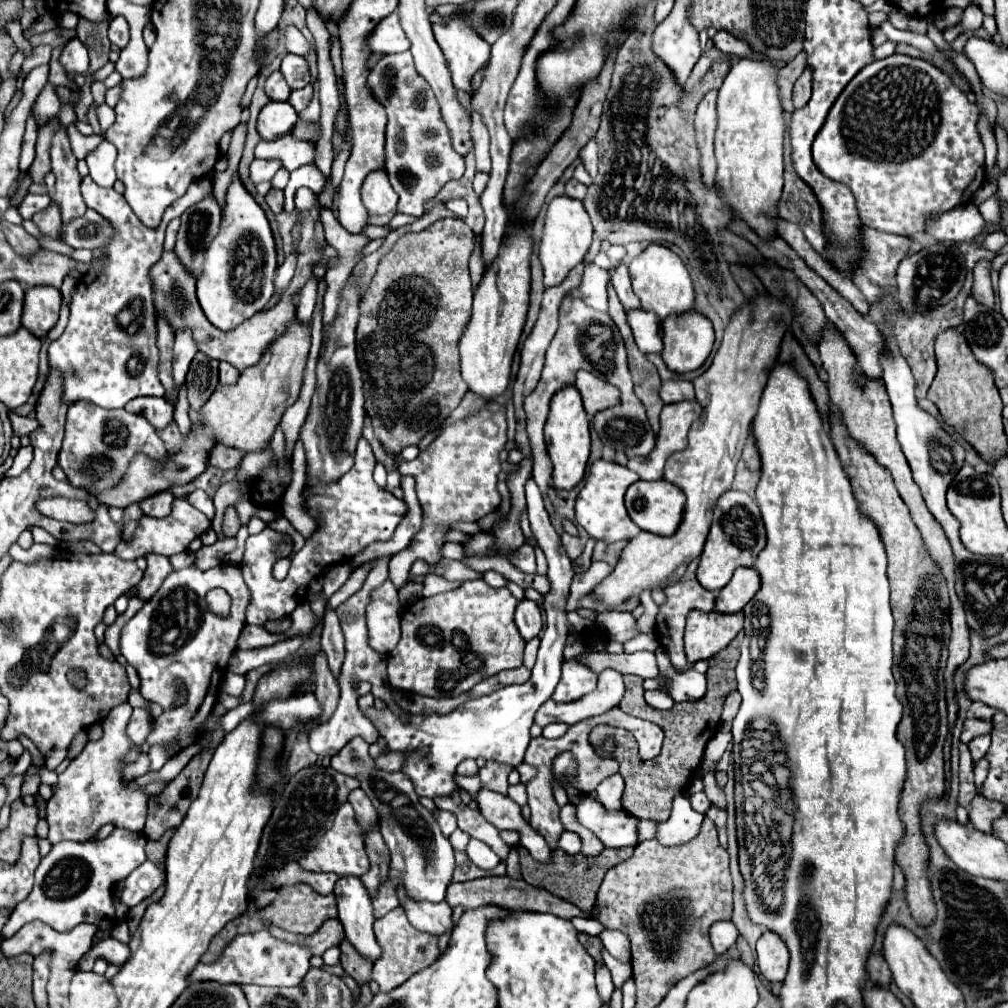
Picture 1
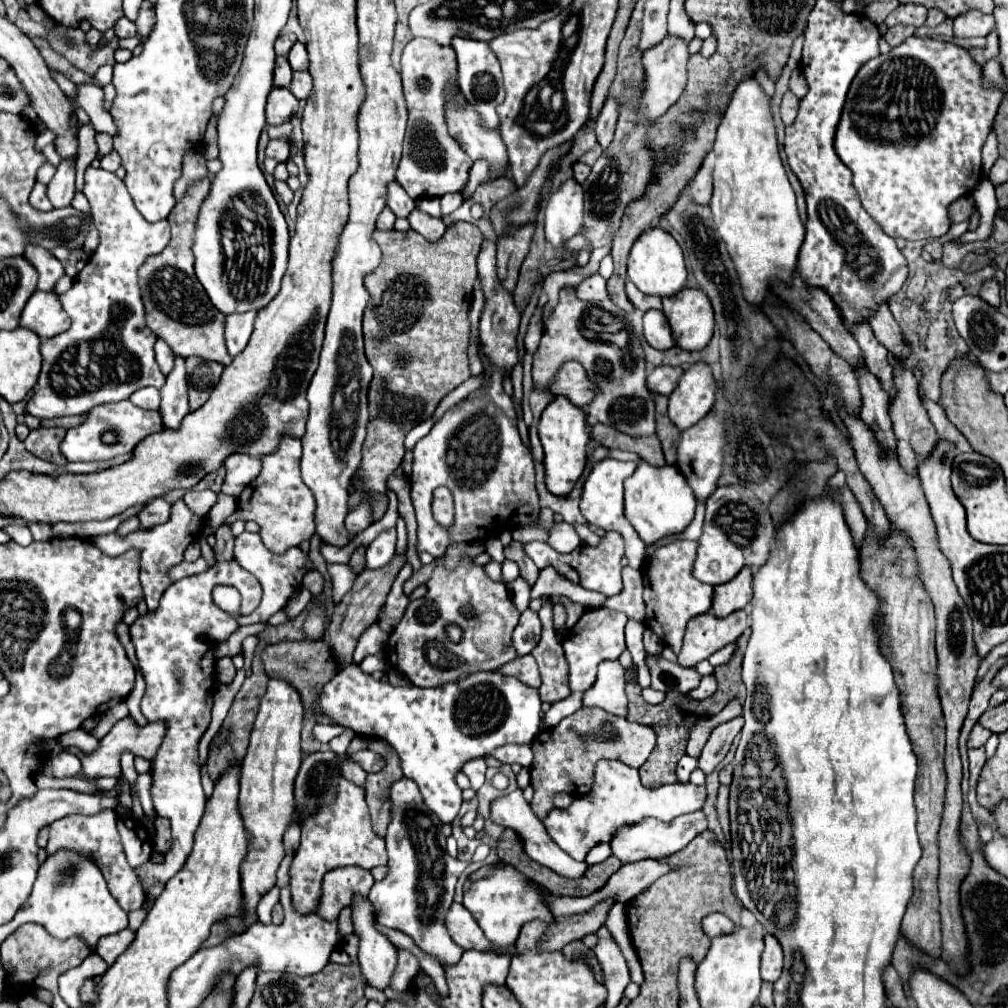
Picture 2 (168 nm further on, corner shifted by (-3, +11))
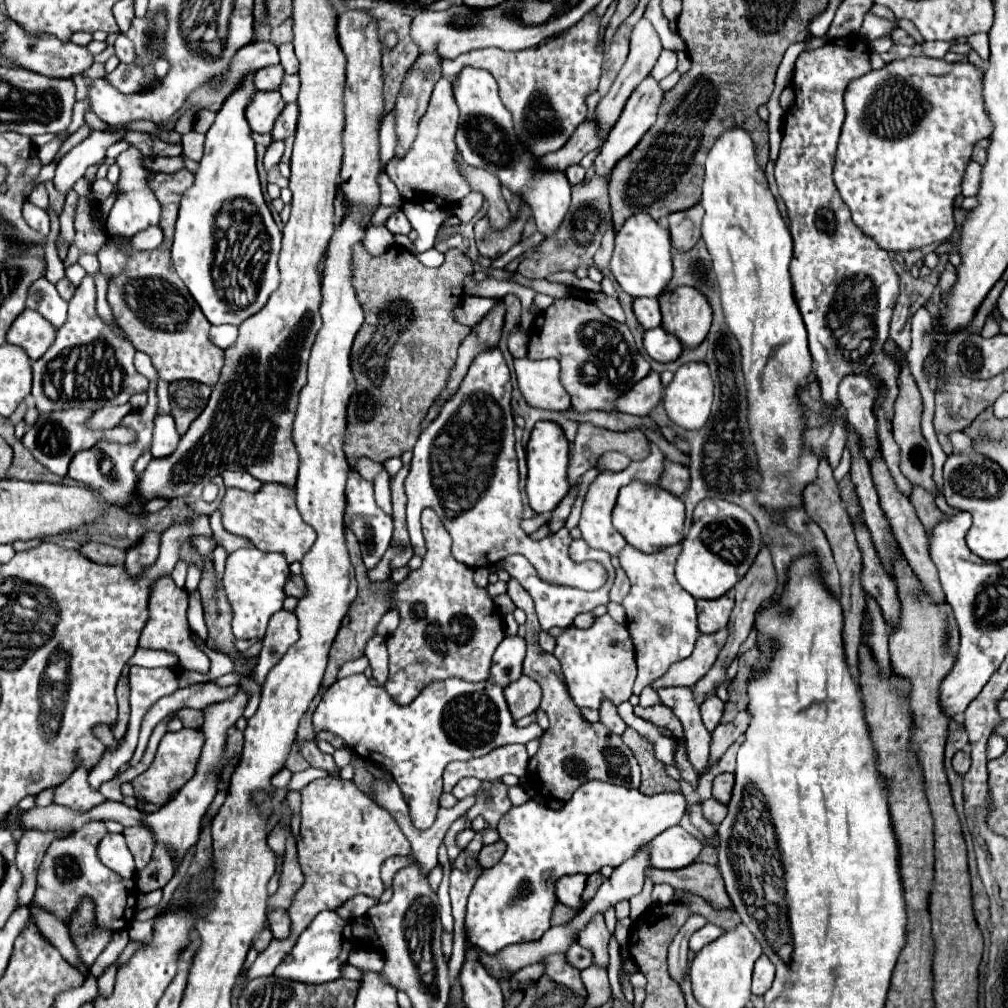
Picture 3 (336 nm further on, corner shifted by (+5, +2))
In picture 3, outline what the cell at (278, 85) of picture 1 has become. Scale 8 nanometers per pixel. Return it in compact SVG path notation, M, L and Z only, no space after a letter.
M272 65L256 71L254 75L254 85L258 91L276 91L280 87L280 81L284 77L282 65Z

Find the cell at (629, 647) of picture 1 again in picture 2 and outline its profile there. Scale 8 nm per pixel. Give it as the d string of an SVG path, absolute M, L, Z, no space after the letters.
M648 628L644 630L644 648L648 650L648 654L660 654L662 652L662 648L664 648L664 644L662 644L662 640L660 638L656 638L656 634L652 634Z

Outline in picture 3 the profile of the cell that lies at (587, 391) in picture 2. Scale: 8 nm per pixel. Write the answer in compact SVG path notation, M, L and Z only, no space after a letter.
M528 357L514 359L514 371L522 397L530 407L564 411L570 407L570 397L560 385L560 367L556 359L532 361Z

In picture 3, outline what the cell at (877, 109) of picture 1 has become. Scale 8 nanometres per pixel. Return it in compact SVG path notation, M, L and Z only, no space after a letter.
M906 57L902 61L892 61L886 63L878 71L870 71L864 77L852 81L848 87L848 93L844 95L846 101L846 121L842 127L842 135L838 141L838 151L836 151L836 163L834 163L834 183L836 189L840 191L844 203L852 211L852 219L856 225L860 225L862 231L872 235L872 239L878 241L878 245L886 251L902 253L902 251L912 251L920 249L924 245L932 243L942 243L946 241L952 231L954 231L954 197L960 195L960 183L966 171L966 165L970 163L972 147L978 139L988 137L992 131L992 123L988 121L988 115L984 113L984 101L982 101L982 79L984 73L974 67L970 61L958 61L958 63L948 63L944 59L930 59L930 57Z

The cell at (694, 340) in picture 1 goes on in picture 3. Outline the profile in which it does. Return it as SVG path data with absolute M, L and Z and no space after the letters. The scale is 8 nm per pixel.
M676 287L660 295L662 329L676 335L684 347L698 347L708 335L712 307L704 293L692 287Z

